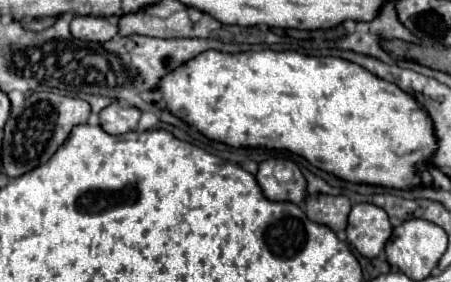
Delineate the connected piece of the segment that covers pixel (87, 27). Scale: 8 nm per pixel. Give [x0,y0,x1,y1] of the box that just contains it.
[71,16,117,42]

